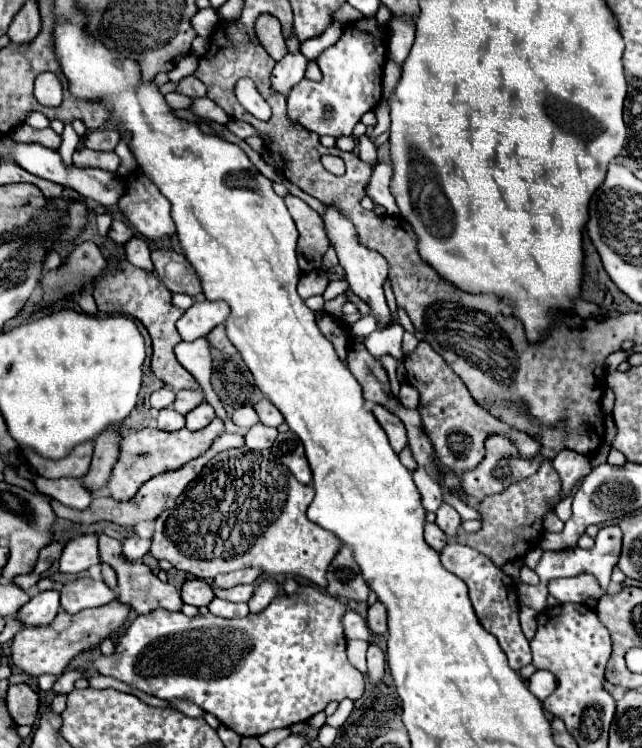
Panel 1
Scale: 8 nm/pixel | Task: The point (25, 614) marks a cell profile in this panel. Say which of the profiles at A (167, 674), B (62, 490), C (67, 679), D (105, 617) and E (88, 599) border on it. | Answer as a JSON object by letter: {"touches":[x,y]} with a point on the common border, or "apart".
{"A":"apart","B":"apart","C":"apart","D":{"touches":[43,626]},"E":{"touches":[59,598]}}

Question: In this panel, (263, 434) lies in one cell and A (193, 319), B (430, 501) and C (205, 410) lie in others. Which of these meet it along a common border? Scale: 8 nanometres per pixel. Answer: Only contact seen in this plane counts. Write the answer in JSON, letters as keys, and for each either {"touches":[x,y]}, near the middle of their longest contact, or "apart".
{"A":"apart","B":"apart","C":"apart"}

